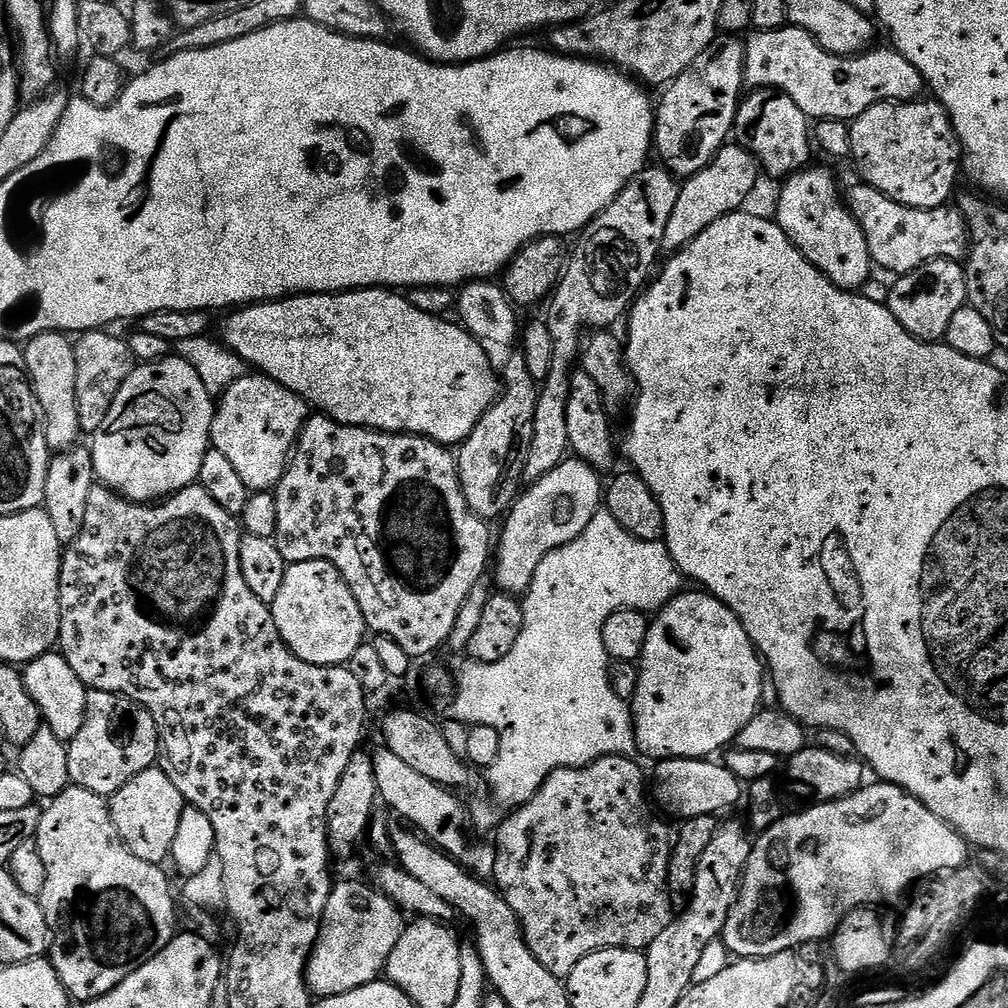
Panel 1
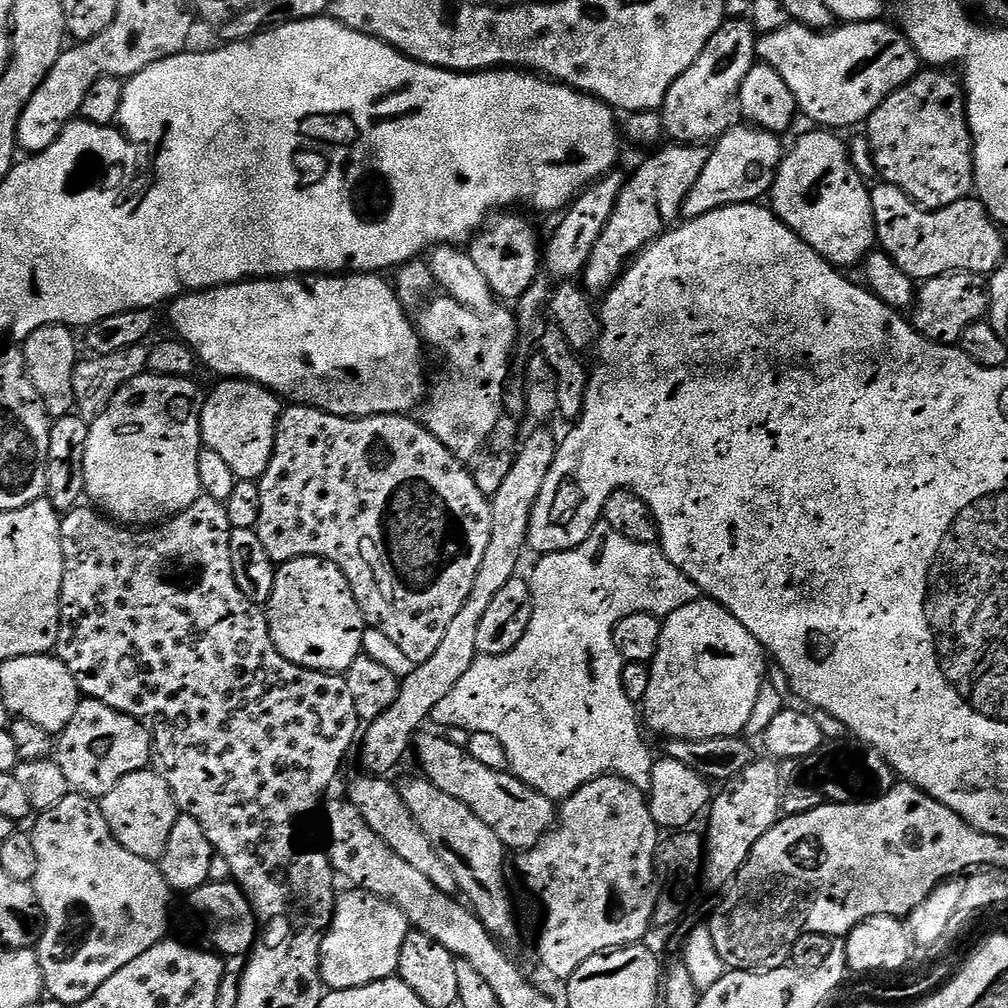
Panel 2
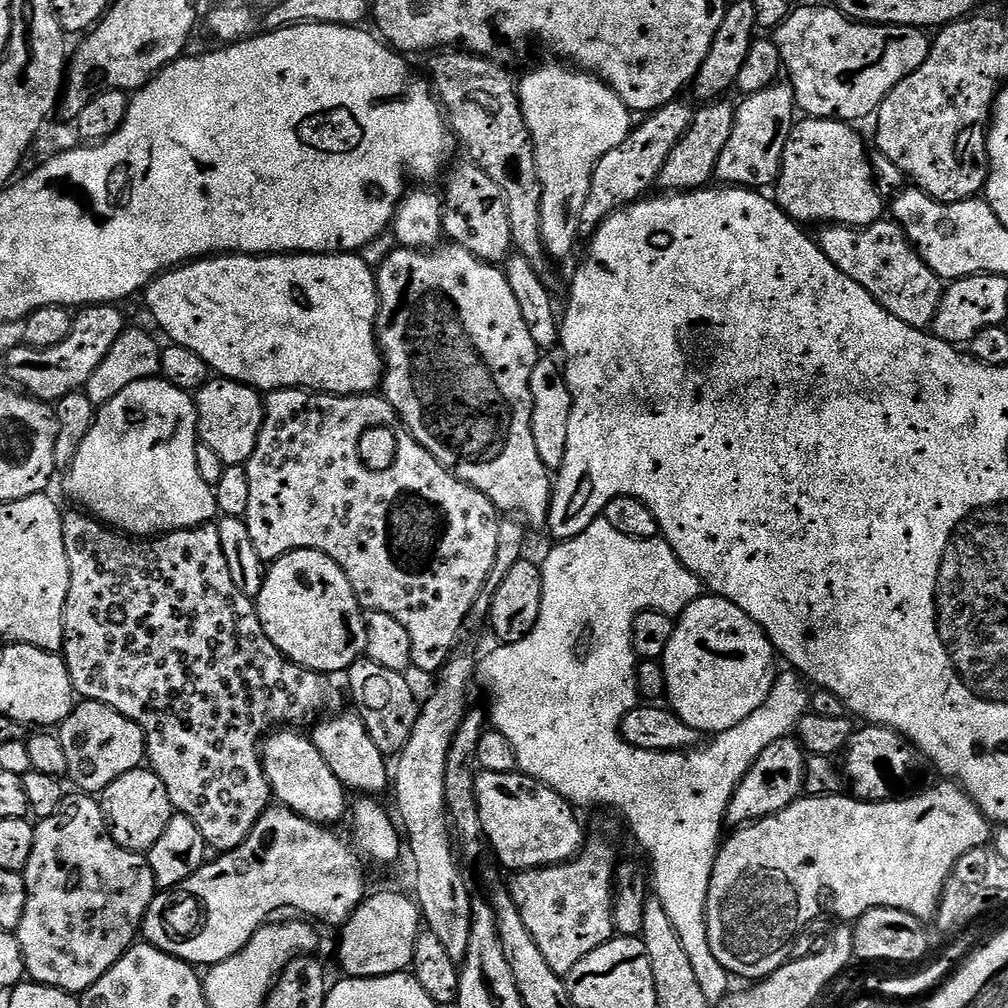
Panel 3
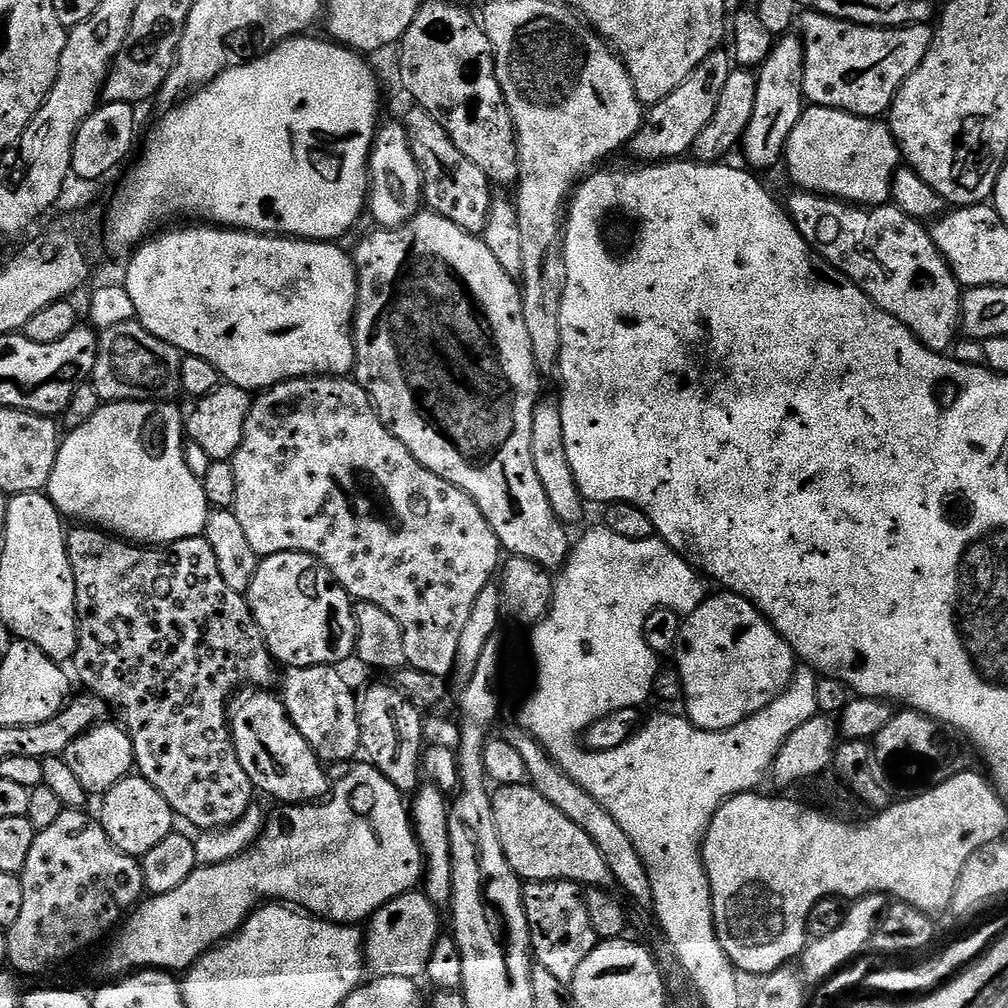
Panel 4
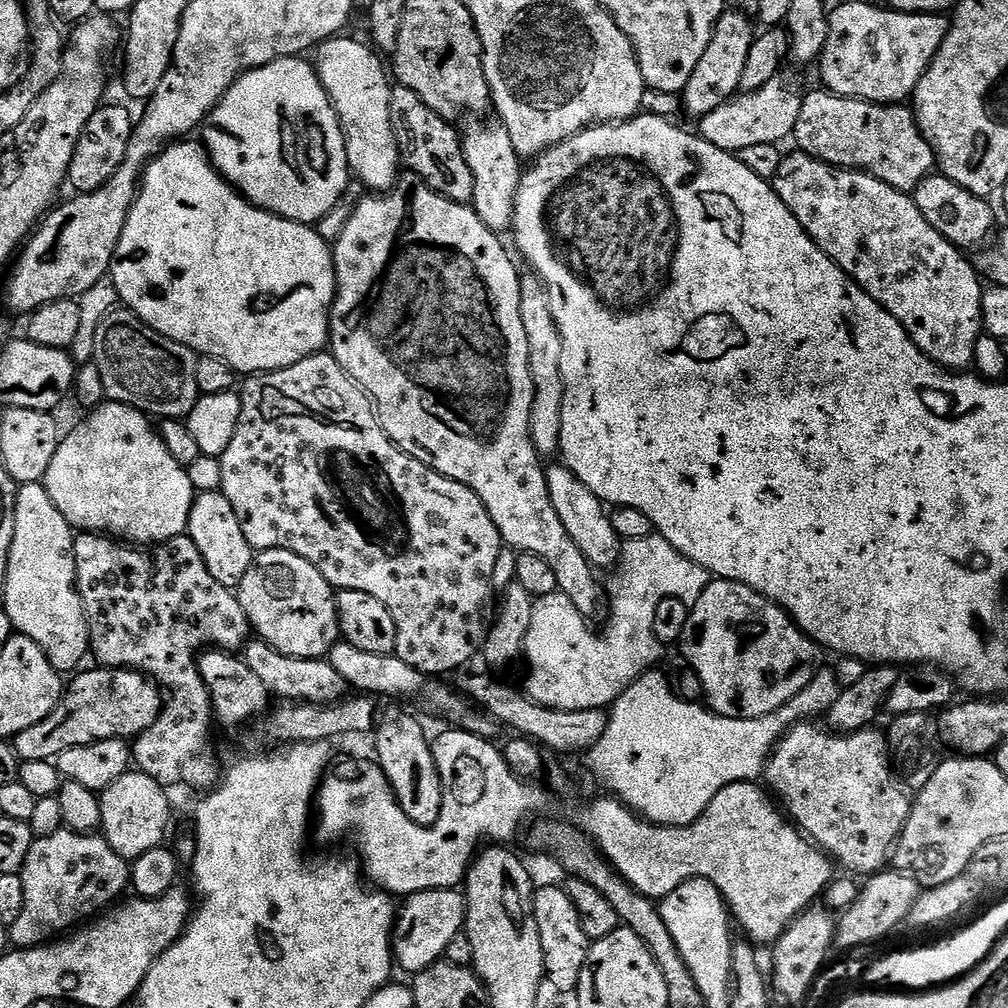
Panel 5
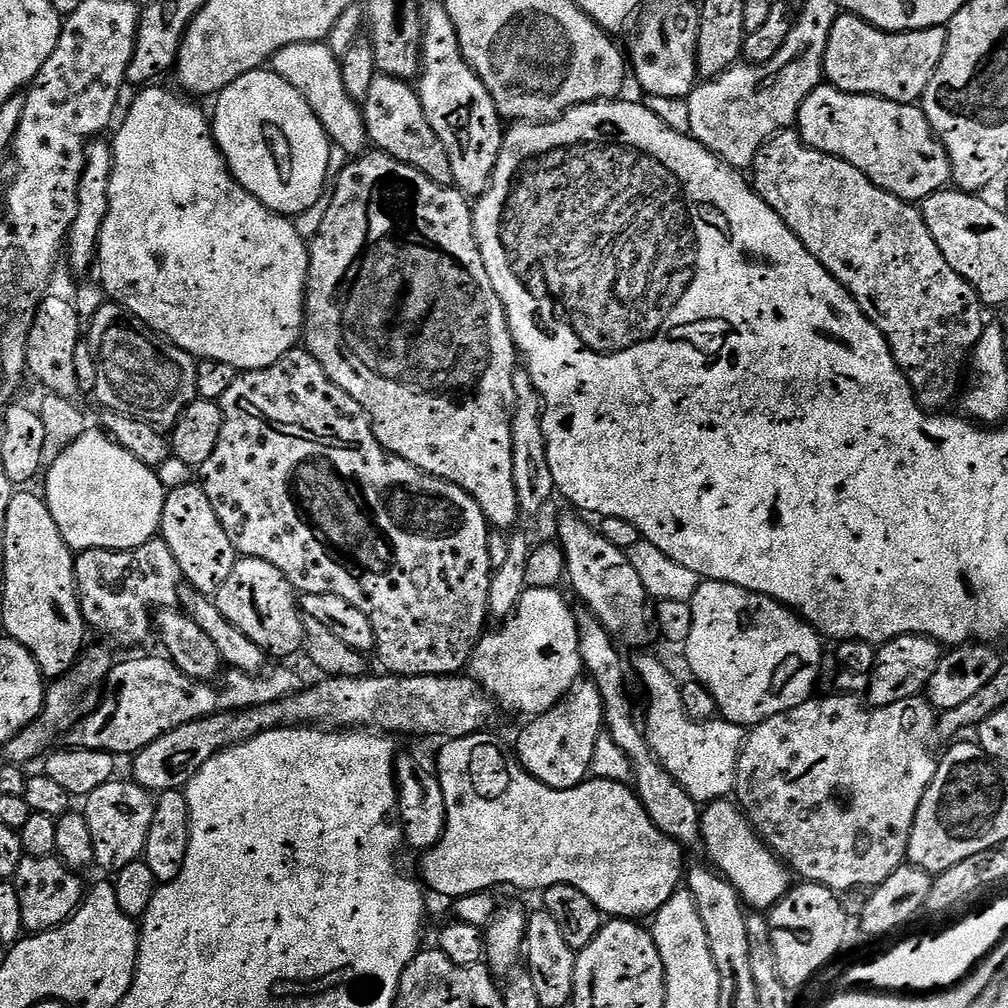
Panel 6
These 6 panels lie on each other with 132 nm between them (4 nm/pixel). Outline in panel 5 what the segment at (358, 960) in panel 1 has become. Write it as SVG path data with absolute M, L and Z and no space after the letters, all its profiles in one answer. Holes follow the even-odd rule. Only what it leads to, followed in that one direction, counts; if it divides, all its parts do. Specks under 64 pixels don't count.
M455 888L446 890L426 890L413 896L407 897L403 901L404 905L399 905L396 913L396 919L392 925L392 959L395 967L400 968L407 974L415 974L426 970L434 963L441 959L440 956L456 940L456 935L464 932L464 894L463 891Z

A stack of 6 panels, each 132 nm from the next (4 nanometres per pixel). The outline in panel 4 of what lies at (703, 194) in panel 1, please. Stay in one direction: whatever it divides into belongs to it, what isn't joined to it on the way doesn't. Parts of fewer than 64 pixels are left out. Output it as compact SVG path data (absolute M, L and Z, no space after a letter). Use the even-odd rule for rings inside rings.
M785 34L772 45L772 52L766 62L760 65L756 78L758 98L754 98L754 114L742 141L747 167L772 168L781 163L784 147L788 145L794 126L798 126L800 115L806 107L804 94L804 41L799 35Z

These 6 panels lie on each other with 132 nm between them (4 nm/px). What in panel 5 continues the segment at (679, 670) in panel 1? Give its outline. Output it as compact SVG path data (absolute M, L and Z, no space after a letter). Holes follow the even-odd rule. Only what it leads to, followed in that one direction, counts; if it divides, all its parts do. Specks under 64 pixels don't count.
M713 579L704 587L696 603L691 605L678 651L684 655L688 663L685 665L699 678L703 699L708 699L707 707L726 719L756 719L774 714L774 710L786 706L798 690L806 687L814 675L814 645L792 623L791 616L778 605L768 603L764 597L745 590L732 580Z

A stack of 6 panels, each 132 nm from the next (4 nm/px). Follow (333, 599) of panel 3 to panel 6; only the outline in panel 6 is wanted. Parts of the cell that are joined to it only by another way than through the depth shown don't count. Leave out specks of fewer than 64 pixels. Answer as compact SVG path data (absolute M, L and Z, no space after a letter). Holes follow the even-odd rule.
M237 559L230 578L226 578L214 599L224 617L269 657L292 656L305 647L305 617L298 603L298 593L278 566L265 560Z

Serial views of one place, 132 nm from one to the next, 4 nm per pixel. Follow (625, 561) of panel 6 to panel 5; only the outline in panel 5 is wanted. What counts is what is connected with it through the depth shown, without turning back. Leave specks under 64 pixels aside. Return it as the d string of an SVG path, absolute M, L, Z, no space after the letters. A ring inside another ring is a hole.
M556 462L552 469L549 467L546 479L554 514L558 516L558 522L562 524L574 546L584 555L593 569L601 570L600 568L608 567L611 569L618 560L618 548L616 552L618 541L608 521L609 513L605 505L597 500L590 490L586 490L586 486L582 486L582 482L578 482L575 474L569 468L565 468L563 463Z

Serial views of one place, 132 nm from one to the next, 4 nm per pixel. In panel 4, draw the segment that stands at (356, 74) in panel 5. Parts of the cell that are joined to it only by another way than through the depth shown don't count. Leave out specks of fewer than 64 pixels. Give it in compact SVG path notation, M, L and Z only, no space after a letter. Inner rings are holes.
M403 123L379 125L372 153L368 156L368 198L366 208L380 228L397 228L421 211L424 179L410 150L408 132Z

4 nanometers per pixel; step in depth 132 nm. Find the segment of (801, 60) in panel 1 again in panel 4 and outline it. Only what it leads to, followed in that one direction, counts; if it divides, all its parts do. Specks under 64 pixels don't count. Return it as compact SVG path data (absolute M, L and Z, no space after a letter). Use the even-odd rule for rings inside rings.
M811 10L799 17L798 32L804 41L807 103L873 118L883 117L891 109L896 92L906 78L918 70L922 58L926 58L934 35L928 24L914 24L910 28L867 28Z

